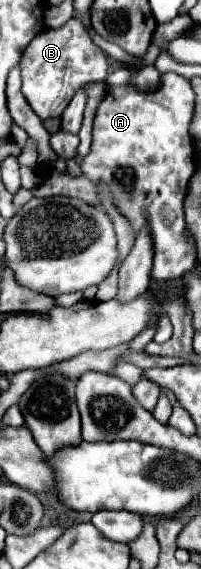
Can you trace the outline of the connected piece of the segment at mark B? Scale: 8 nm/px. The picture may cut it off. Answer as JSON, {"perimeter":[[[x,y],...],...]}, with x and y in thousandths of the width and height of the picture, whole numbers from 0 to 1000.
{"perimeter":[[[348,33],[299,51],[219,51],[109,93],[109,163],[199,209],[299,206],[368,163],[458,142],[527,142],[537,107],[517,90],[458,76],[418,44]]]}

